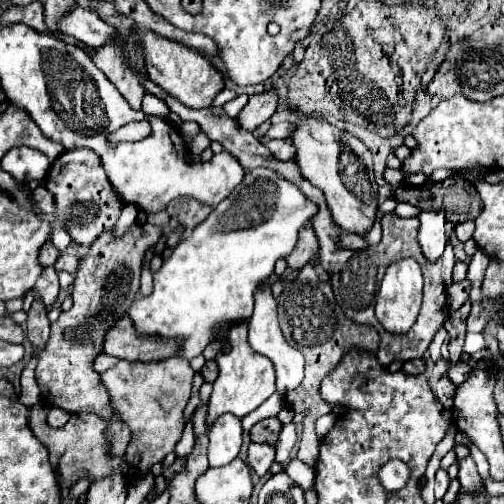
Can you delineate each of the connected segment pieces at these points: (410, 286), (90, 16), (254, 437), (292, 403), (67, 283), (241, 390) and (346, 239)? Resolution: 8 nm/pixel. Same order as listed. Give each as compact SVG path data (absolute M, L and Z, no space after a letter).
M401 259L391 263L385 271L385 277L381 281L381 289L375 301L375 313L383 329L389 333L407 333L417 319L417 313L421 307L421 295L423 295L423 277L421 277L419 263L413 259Z
M79 5L71 13L67 13L65 19L61 19L59 29L65 35L73 35L81 43L95 49L101 49L109 39L117 39L121 35L117 27L107 25L97 13L85 11Z
M271 417L271 419L263 419L257 425L253 425L249 435L251 435L251 441L255 441L255 443L275 445L279 431L281 431L281 423L275 417Z
M307 263L293 281L287 281L287 285L277 301L279 301L279 323L281 323L283 337L289 341L289 345L293 345L295 349L299 349L303 353L305 363L307 363L301 385L297 389L285 393L285 405L289 409L293 409L295 413L305 413L303 435L301 435L297 457L303 463L315 467L317 459L319 459L319 437L315 435L313 427L315 427L317 417L321 417L333 409L333 405L321 401L317 387L323 381L323 377L327 377L331 373L331 369L341 361L341 357L345 355L345 349L359 347L365 351L377 351L379 333L375 331L375 327L355 325L353 321L349 321L343 315L343 311L339 309L337 301L335 301L331 283L321 281L311 263Z
M59 271L59 281L61 281L61 295L59 295L59 301L63 301L67 295L71 295L73 291L73 275L67 273L67 271Z
M237 323L229 329L227 341L231 345L231 351L227 355L219 355L215 361L219 363L219 377L213 383L213 393L207 403L207 429L213 425L213 421L225 413L233 413L235 417L245 417L253 409L257 409L265 399L269 399L276 391L276 375L273 363L253 351L247 343L247 323Z
M343 231L341 233L341 247L345 249L365 249L367 247L367 241L365 241L365 235L355 235L351 231Z

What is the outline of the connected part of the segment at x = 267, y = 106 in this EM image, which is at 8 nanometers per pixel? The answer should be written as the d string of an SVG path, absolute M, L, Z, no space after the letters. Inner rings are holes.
M265 91L259 95L251 95L247 105L241 109L237 115L237 123L245 131L255 131L261 123L265 123L273 113L277 105L277 93L275 91Z

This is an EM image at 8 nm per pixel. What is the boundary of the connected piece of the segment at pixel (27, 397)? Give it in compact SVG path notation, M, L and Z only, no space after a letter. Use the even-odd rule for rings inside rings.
M33 357L27 367L23 369L23 375L21 375L21 393L19 393L19 401L25 405L25 407L33 407L35 403L39 403L39 387L35 383L35 365L37 365L37 359Z

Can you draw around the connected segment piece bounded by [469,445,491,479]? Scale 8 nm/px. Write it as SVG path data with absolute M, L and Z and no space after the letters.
M471 445L469 447L469 450L470 450L470 456L473 458L476 464L476 468L480 477L483 479L491 478L489 475L489 464L485 455L483 455L483 453L475 445Z

